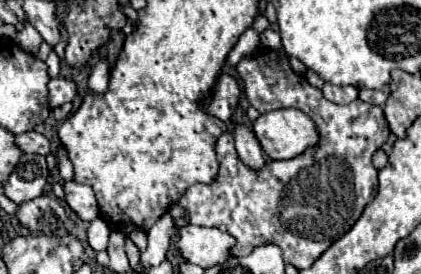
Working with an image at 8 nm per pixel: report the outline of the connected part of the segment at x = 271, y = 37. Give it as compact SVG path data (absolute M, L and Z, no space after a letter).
M267 28L265 32L259 34L259 38L261 38L261 44L263 44L263 46L267 46L267 48L271 48L271 50L281 50L281 38L279 38L279 34L277 34L275 30Z

